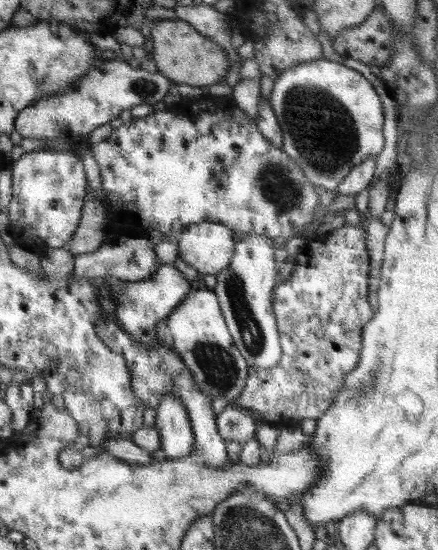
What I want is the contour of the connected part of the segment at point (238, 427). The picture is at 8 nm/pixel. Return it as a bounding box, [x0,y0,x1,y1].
[217,403,259,442]

